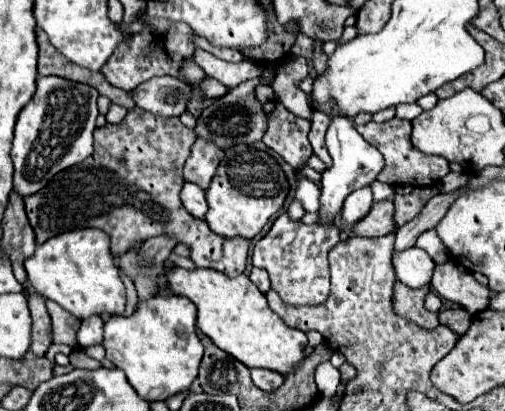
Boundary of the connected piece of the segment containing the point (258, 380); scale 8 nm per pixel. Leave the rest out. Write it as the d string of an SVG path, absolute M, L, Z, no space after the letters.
M252 368L252 382L264 392L274 392L276 388L280 388L282 380L284 380L284 376L280 372L264 370L264 368Z

